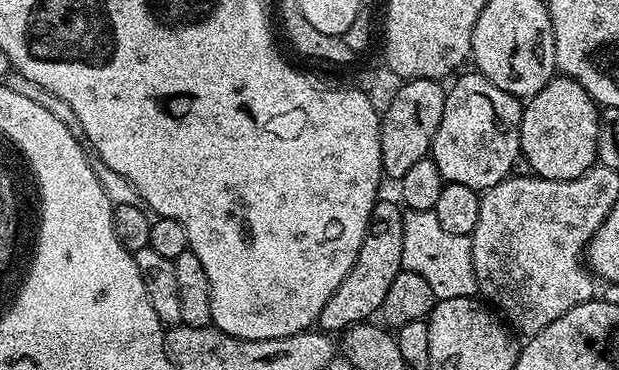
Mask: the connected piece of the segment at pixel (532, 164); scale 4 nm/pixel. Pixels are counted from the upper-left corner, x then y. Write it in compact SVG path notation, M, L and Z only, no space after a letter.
M555 75L539 93L525 101L519 126L521 159L531 173L544 180L571 180L585 176L598 158L599 105L570 76Z

